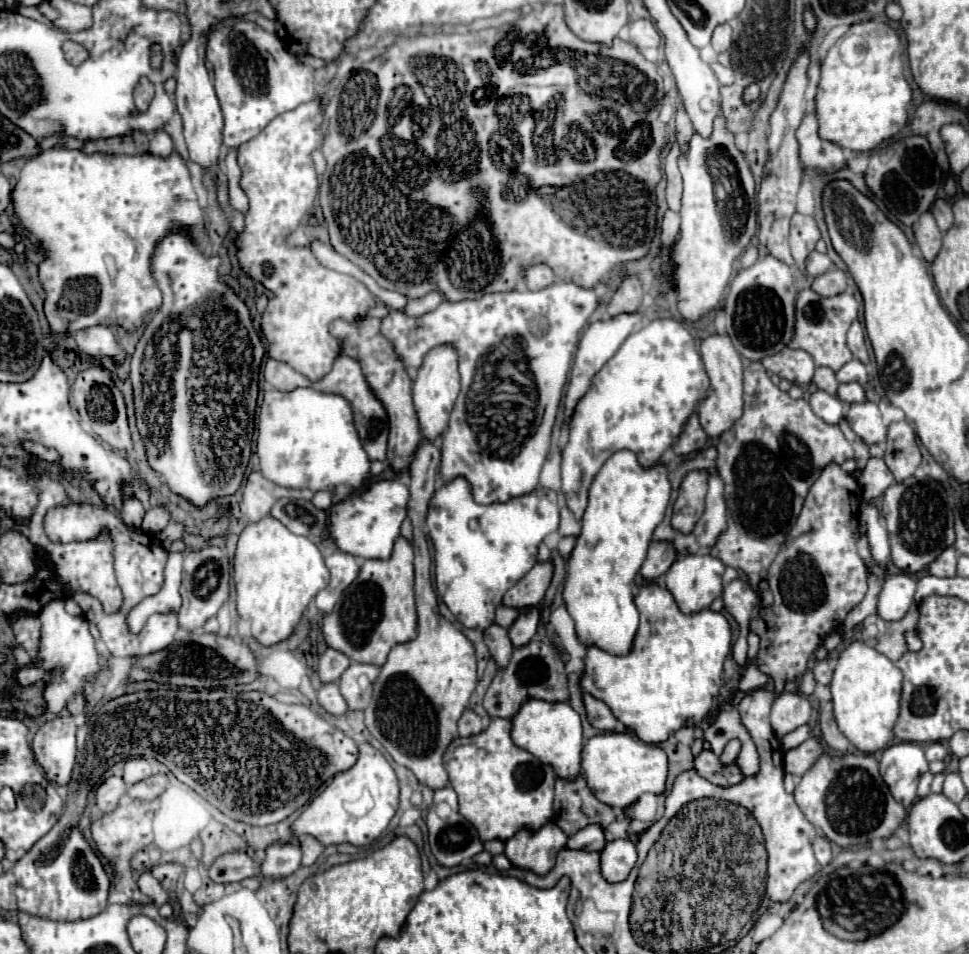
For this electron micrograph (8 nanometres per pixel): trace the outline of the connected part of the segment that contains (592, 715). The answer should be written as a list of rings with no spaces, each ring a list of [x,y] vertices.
[[[583,694],[583,704],[587,710],[587,720],[591,726],[599,730],[615,730],[617,728],[617,718],[611,714],[611,710],[591,694]]]

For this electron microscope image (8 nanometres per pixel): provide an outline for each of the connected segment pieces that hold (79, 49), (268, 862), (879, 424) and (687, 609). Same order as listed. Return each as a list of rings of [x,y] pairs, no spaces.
[[[65,42],[63,44],[63,52],[65,52],[65,58],[71,64],[81,64],[81,62],[87,60],[87,50],[77,42]]]
[[[273,844],[265,850],[265,862],[263,862],[263,878],[267,880],[279,880],[283,876],[293,874],[301,866],[301,850],[297,844]]]
[[[873,402],[851,404],[847,412],[847,422],[853,432],[867,444],[881,444],[887,438],[887,426],[883,424],[879,406]]]
[[[685,554],[675,560],[675,564],[665,574],[667,590],[675,596],[679,610],[683,614],[693,614],[703,608],[709,608],[709,604],[721,596],[721,576],[723,576],[725,564],[709,554]]]

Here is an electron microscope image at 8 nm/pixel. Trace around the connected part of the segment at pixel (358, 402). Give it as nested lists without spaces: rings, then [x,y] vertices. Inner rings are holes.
[[[339,356],[333,364],[333,370],[319,382],[307,382],[303,380],[303,384],[319,390],[319,392],[331,392],[331,394],[337,394],[337,396],[343,396],[345,400],[349,400],[351,408],[353,408],[353,420],[355,420],[355,428],[359,432],[359,440],[363,444],[363,450],[367,452],[369,460],[375,462],[375,460],[385,460],[385,452],[387,452],[387,434],[389,434],[389,424],[387,424],[387,414],[381,406],[381,402],[371,394],[363,374],[361,374],[361,366],[349,358],[349,356]]]

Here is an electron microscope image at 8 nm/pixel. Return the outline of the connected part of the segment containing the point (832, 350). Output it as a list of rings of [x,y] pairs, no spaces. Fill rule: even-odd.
[[[805,288],[797,296],[797,320],[795,320],[795,334],[791,338],[789,348],[801,348],[809,352],[815,360],[815,366],[827,366],[831,370],[839,370],[845,362],[853,358],[851,350],[847,348],[845,334],[853,320],[857,320],[859,302],[851,294],[839,294],[833,298],[823,298],[815,294],[811,288]]]

